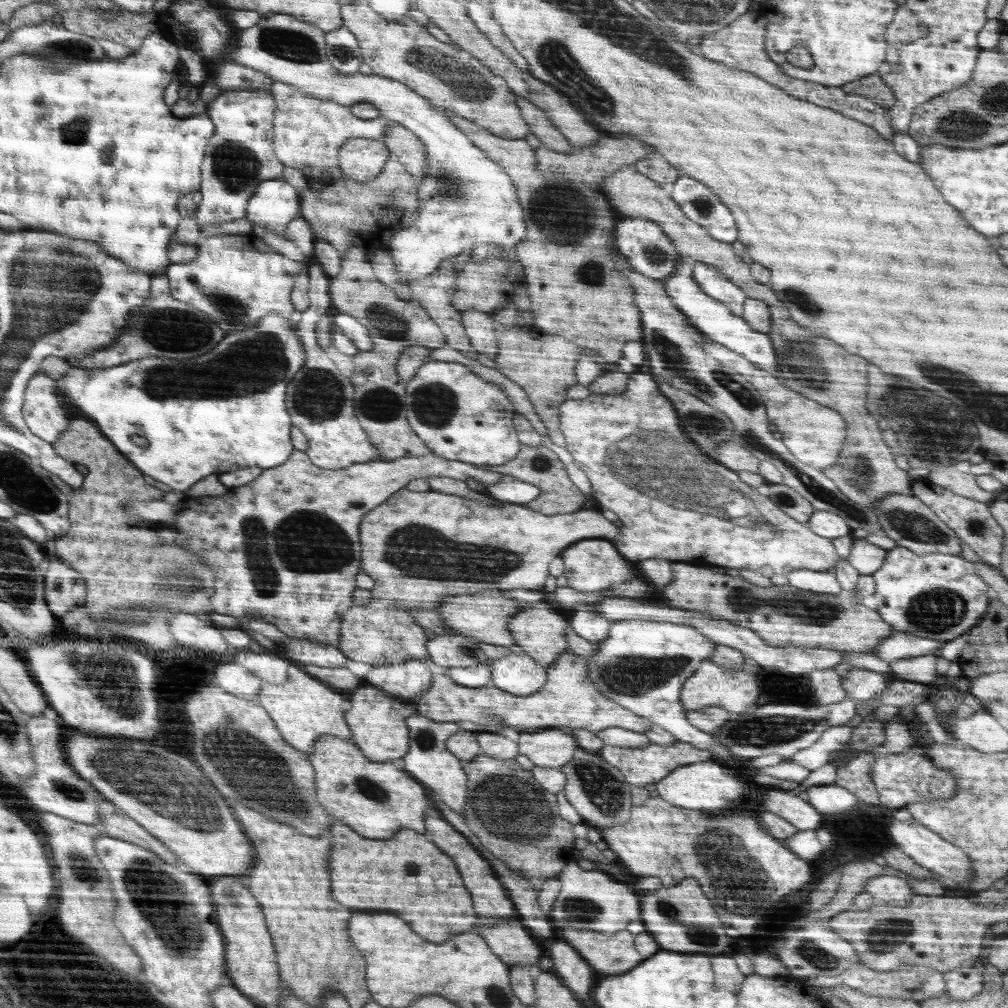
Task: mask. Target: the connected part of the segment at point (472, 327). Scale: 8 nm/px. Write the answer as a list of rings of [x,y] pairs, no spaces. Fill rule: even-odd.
[[[477,310],[462,313],[462,323],[471,346],[482,355],[494,360],[498,356],[498,344],[495,336],[496,322],[491,314]]]

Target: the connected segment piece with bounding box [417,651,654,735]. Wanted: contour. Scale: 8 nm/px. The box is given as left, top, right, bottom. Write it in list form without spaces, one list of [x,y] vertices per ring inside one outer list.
[[[564,652],[552,665],[545,666],[547,684],[537,693],[520,696],[491,685],[481,687],[460,686],[447,673],[432,675],[430,688],[419,698],[420,715],[434,722],[457,722],[465,727],[480,726],[480,730],[503,735],[504,726],[518,731],[534,732],[548,726],[568,726],[586,729],[594,734],[612,727],[644,733],[654,722],[634,711],[626,710],[614,699],[604,695],[590,677],[590,665],[583,656]]]

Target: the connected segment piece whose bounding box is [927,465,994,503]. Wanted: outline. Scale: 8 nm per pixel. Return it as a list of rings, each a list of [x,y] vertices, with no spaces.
[[[934,466],[927,478],[943,489],[951,490],[963,497],[985,503],[988,503],[988,500],[994,498],[993,492],[988,492],[978,486],[972,474],[962,474],[948,466]]]

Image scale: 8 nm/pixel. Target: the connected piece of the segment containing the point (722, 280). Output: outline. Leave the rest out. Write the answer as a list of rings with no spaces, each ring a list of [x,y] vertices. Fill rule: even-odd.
[[[694,262],[693,277],[700,284],[700,288],[710,298],[723,302],[728,310],[741,316],[744,301],[748,298],[745,292],[728,280],[715,266],[705,262]]]

